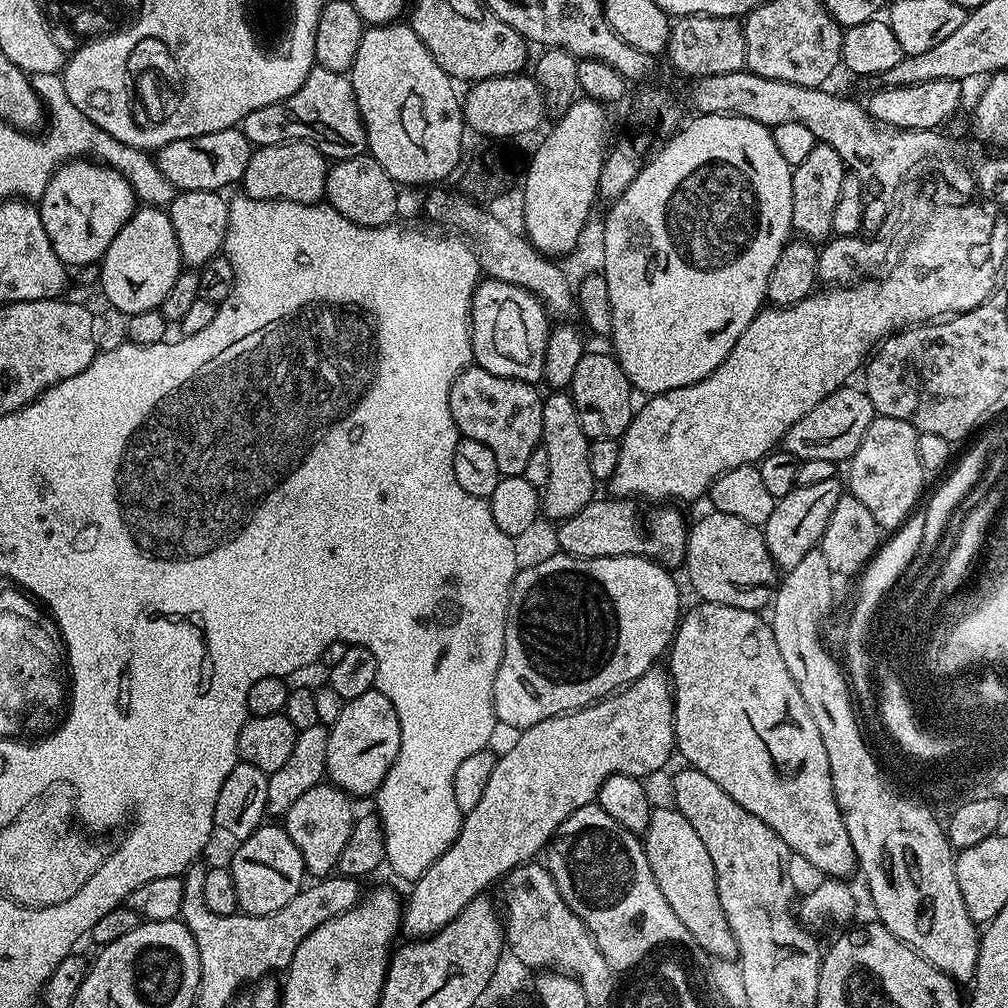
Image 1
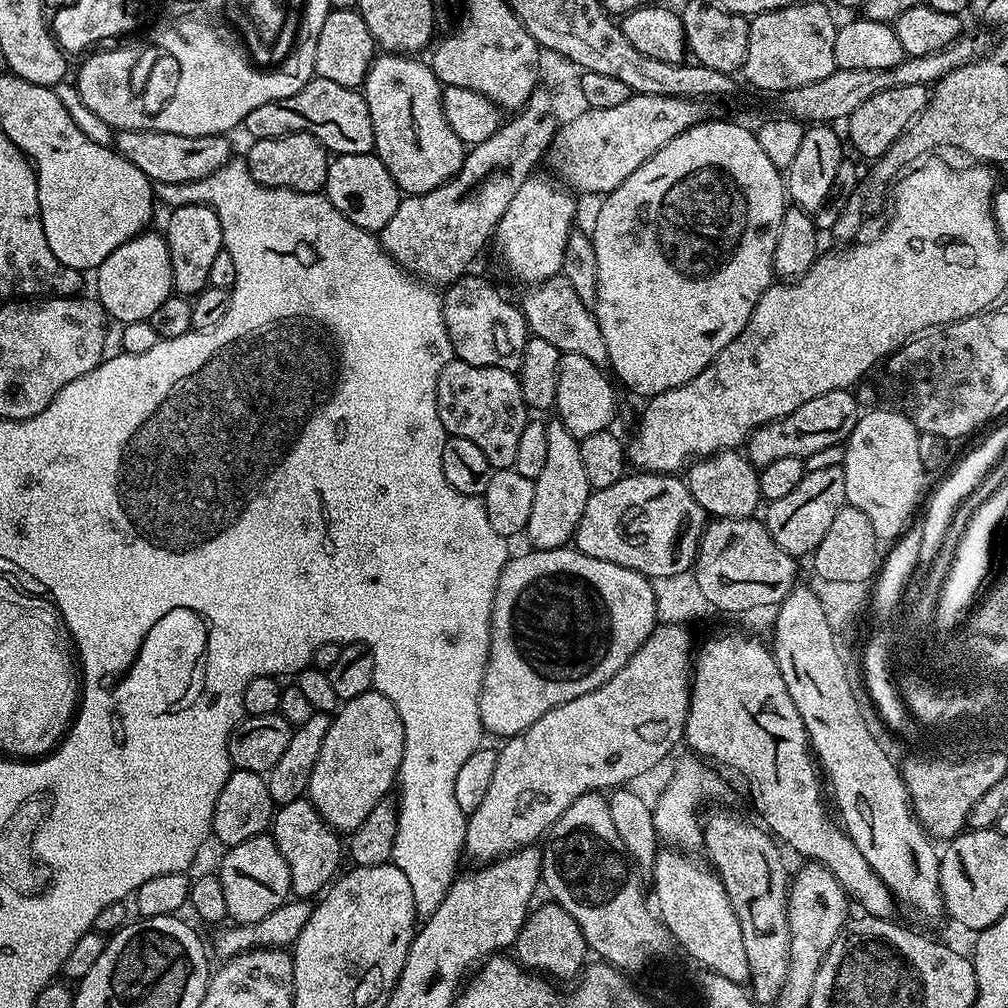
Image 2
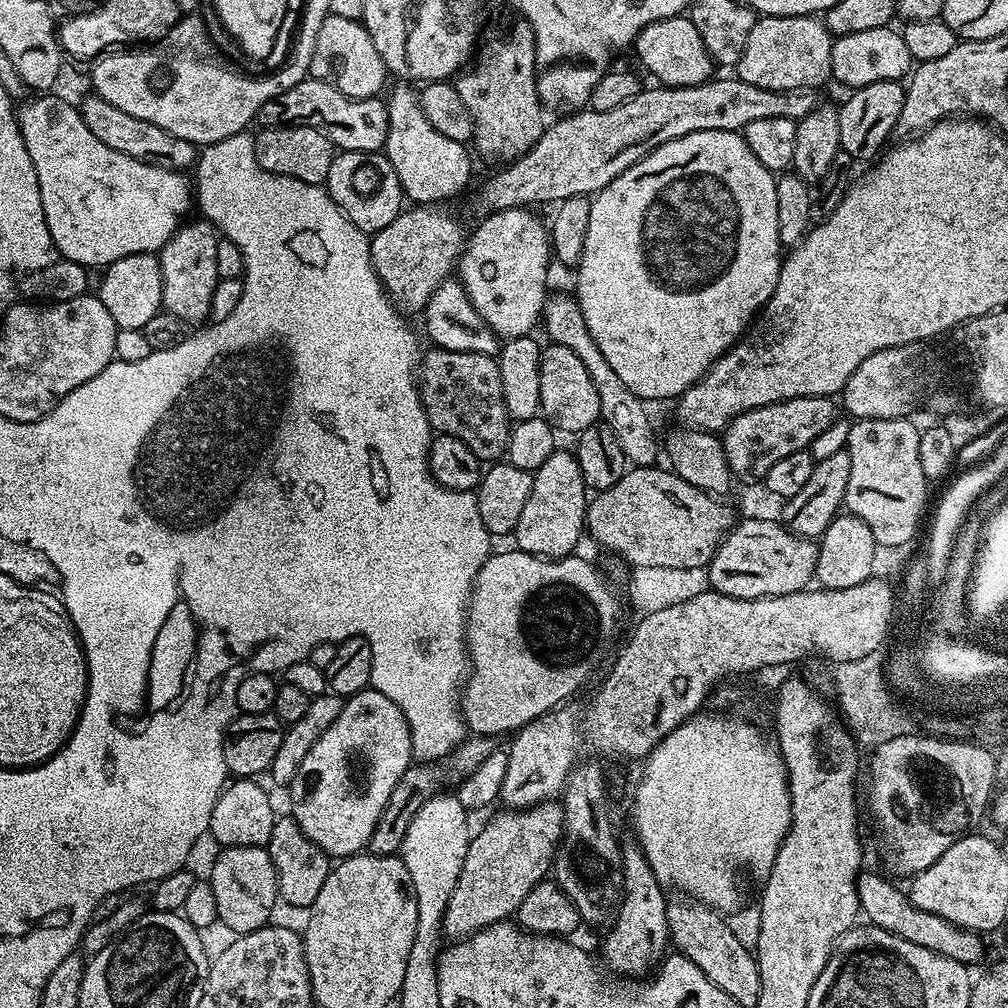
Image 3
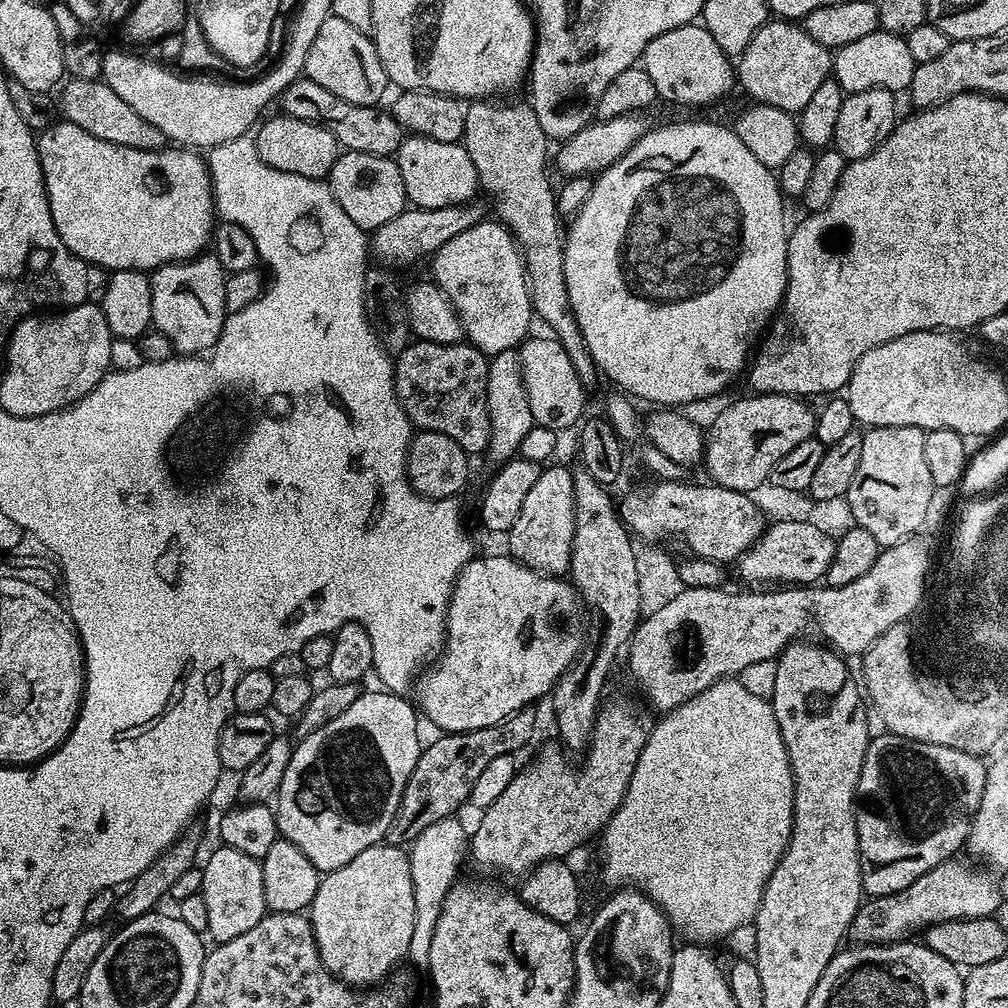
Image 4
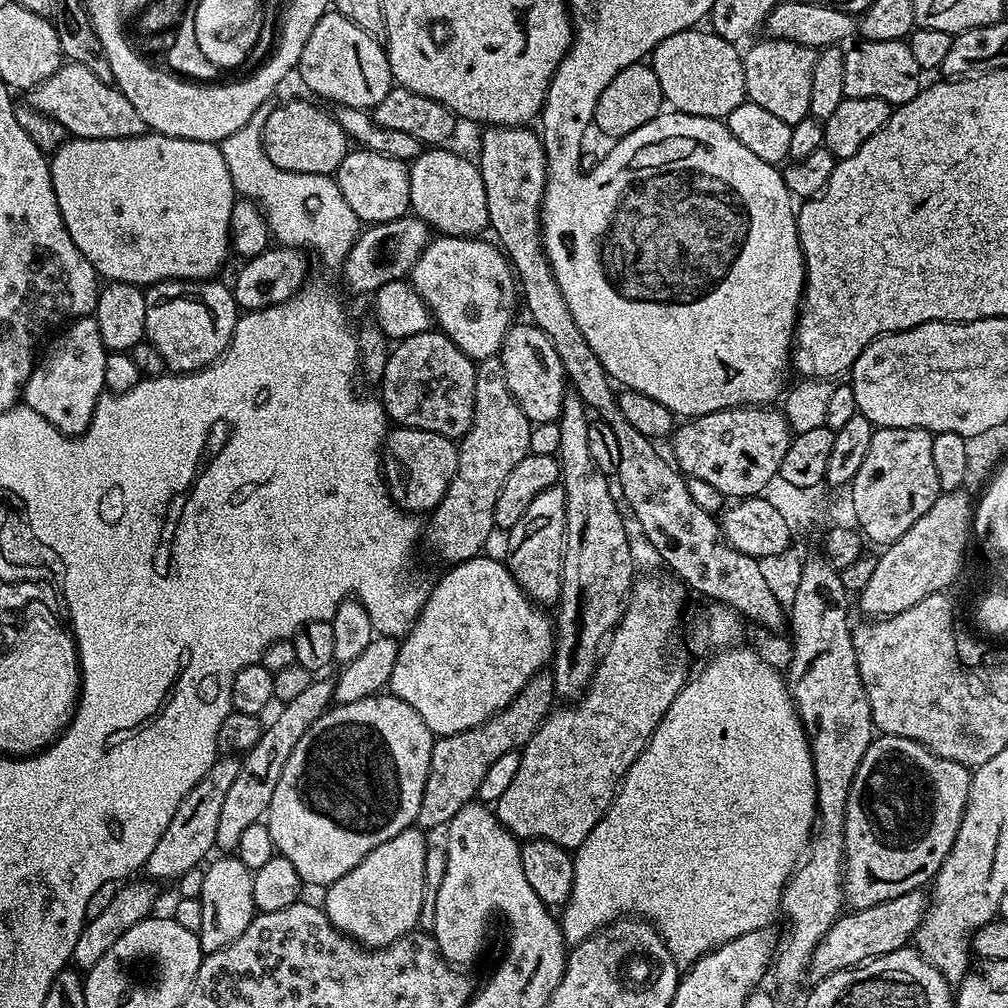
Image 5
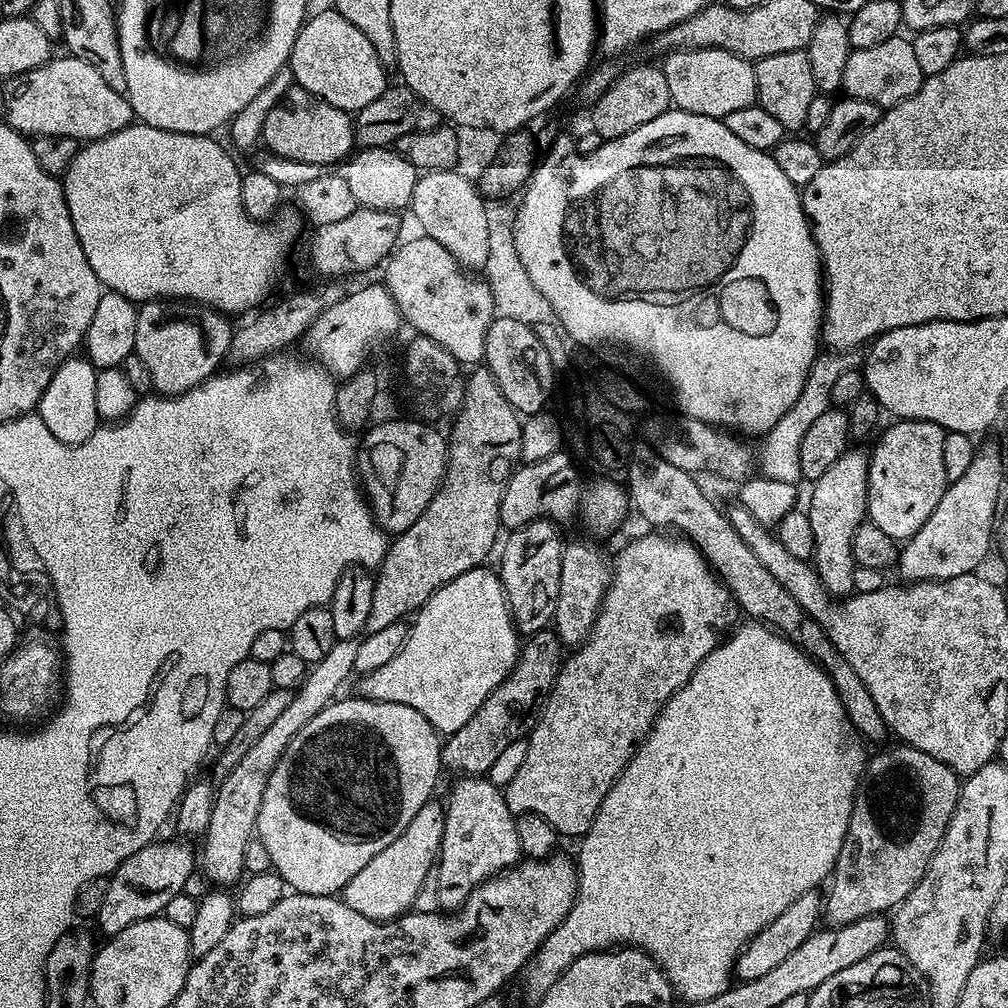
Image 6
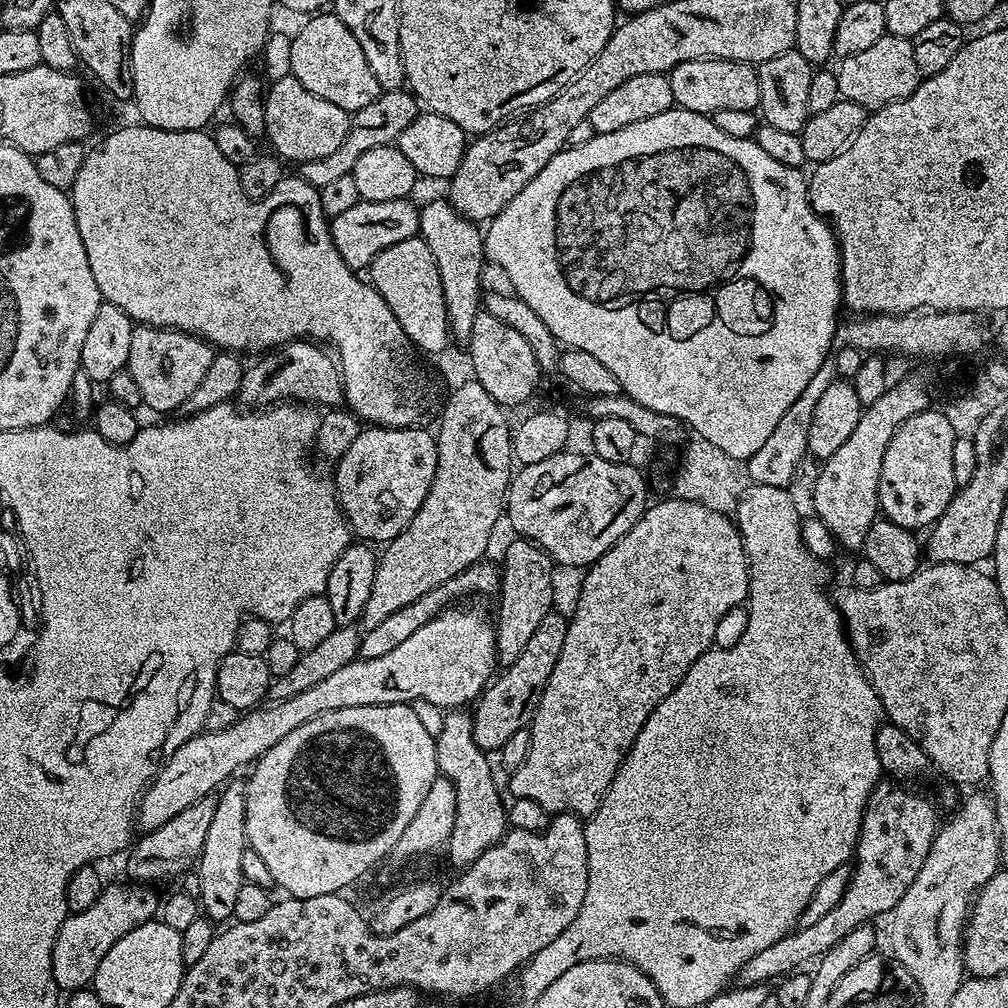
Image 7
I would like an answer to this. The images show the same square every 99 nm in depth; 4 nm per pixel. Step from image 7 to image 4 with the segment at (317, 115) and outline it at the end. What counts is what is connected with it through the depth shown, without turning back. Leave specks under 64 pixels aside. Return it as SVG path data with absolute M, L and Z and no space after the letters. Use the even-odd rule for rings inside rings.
M283 114L266 120L254 132L256 154L262 162L266 162L266 166L274 166L274 170L286 170L286 174L302 174L302 178L324 180L327 177L338 155L338 145L330 130L326 130L320 123L306 122L302 118Z

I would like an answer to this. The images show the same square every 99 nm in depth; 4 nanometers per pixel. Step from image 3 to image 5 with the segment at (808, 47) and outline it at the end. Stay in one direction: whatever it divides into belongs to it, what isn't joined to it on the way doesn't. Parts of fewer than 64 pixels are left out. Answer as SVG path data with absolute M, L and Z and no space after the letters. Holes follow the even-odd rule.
M757 39L757 44L743 53L746 97L790 125L802 122L810 114L810 86L814 86L817 53L798 42L763 39Z

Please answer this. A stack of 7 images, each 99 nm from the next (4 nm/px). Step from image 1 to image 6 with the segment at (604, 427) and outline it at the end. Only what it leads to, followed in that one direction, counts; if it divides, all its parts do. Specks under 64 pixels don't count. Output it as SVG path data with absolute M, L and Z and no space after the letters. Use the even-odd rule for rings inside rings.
M497 316L486 334L486 350L483 363L494 374L494 382L506 394L506 398L516 407L521 417L527 418L545 411L553 399L556 385L555 370L551 368L546 347L539 341L533 325L517 319Z

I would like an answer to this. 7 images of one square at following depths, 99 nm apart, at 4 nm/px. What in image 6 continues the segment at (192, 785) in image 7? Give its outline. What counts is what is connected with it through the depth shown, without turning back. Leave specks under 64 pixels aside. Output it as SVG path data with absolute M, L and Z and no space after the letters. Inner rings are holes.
M488 566L458 574L454 582L446 582L446 586L430 594L412 622L402 650L398 650L398 654L394 654L386 666L378 666L378 670L365 672L359 677L359 695L366 700L410 706L425 716L437 733L451 734L462 730L462 726L474 718L478 706L482 706L482 702L486 702L492 691L512 673L512 667L520 657L522 636L512 621L512 611L508 608L508 599L499 575L493 569L491 572Z

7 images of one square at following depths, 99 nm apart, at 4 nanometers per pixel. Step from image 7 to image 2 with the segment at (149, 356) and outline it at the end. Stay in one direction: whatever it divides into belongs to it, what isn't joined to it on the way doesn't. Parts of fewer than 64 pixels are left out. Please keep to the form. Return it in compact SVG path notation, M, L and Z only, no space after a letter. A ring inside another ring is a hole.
M184 204L180 208L171 209L167 214L166 239L170 250L172 287L179 295L191 298L209 287L210 266L224 246L222 222L218 222L218 214L214 214L214 210L205 204Z

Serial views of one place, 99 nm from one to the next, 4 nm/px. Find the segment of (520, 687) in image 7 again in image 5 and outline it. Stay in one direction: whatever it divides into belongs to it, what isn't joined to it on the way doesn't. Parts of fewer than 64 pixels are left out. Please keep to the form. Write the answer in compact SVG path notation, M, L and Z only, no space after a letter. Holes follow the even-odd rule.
M541 670L532 675L530 682L522 686L520 693L502 711L493 714L486 722L458 734L439 737L432 745L426 788L422 790L422 806L416 815L416 824L424 830L447 826L462 806L477 799L482 778L486 778L490 770L490 762L502 758L502 754L523 749L553 711L557 700L551 671Z

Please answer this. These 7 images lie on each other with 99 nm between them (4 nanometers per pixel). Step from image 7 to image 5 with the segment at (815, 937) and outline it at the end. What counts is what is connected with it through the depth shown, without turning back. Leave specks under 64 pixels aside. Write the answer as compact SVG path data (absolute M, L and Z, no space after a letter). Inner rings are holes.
M883 734L877 735L873 739L866 754L862 754L862 762L854 774L854 782L848 791L848 801L844 811L844 899L849 909L878 906L878 902L886 902L890 898L898 898L898 894L923 889L924 883L927 885L929 882L935 881L942 862L946 862L946 858L950 854L950 846L954 846L958 826L962 826L962 814L966 810L971 781L972 772L965 764L942 758L929 750L925 744L919 744L916 740Z

